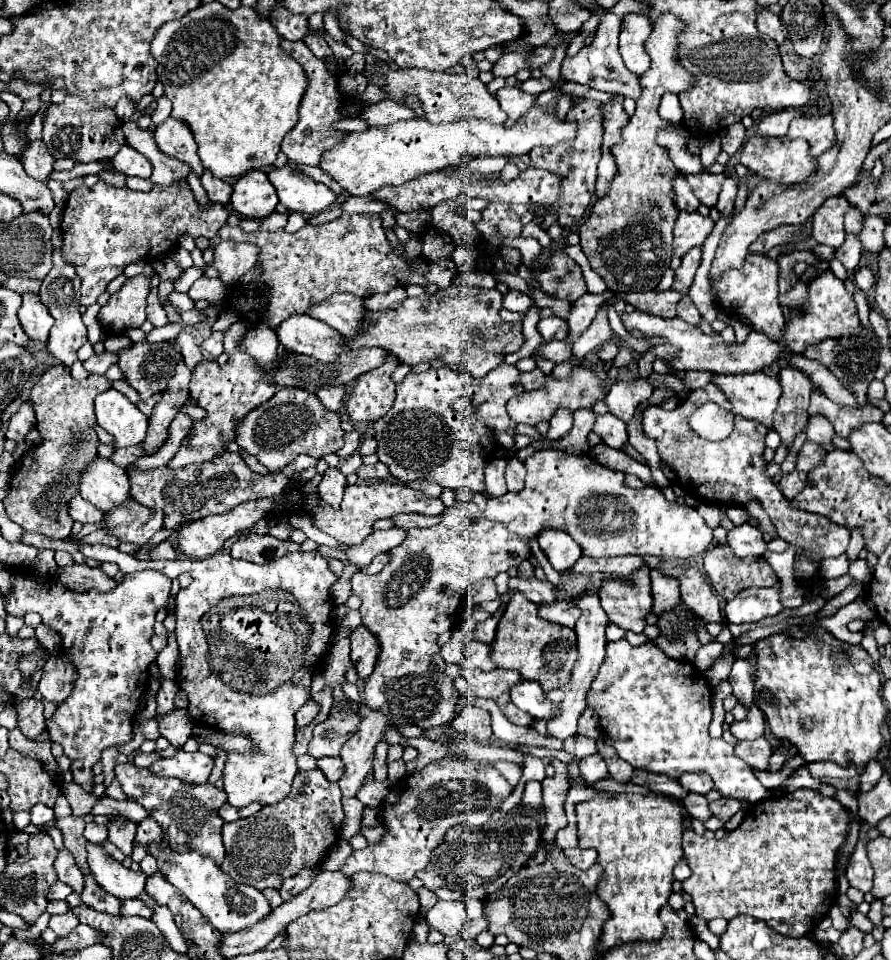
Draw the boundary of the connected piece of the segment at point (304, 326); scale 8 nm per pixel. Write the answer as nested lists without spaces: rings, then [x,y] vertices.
[[[296,314],[284,320],[278,326],[278,340],[284,348],[314,356],[320,362],[334,362],[338,354],[350,352],[350,346],[346,346],[346,338],[342,334],[324,322],[310,318],[308,314]]]

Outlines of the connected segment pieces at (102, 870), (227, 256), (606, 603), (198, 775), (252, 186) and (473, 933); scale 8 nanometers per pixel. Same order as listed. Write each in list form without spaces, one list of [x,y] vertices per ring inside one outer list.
[[[100,844],[88,846],[88,864],[94,872],[96,882],[120,900],[136,898],[144,892],[144,872],[124,868],[118,860],[110,858]]]
[[[220,242],[220,246],[214,250],[212,266],[220,272],[220,280],[224,284],[234,284],[254,268],[256,256],[258,256],[258,248],[252,244]]]
[[[642,566],[628,576],[614,576],[606,580],[598,596],[612,624],[636,634],[642,632],[646,626],[644,618],[652,608],[650,568]]]
[[[180,750],[172,758],[164,758],[152,764],[152,772],[158,776],[174,776],[188,784],[202,784],[208,780],[214,768],[214,758],[202,752],[184,752]]]
[[[250,170],[234,182],[232,206],[236,212],[248,218],[266,218],[274,212],[278,196],[274,186],[268,182],[266,172]]]
[[[483,915],[478,921],[466,921],[463,929],[461,931],[462,938],[467,941],[468,943],[471,943],[475,941],[476,937],[480,932],[487,929],[488,922],[485,915]]]

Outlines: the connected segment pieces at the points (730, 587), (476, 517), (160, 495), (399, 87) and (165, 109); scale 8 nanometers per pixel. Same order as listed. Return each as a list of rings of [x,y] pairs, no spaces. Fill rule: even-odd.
[[[716,546],[704,556],[704,572],[708,574],[714,592],[724,600],[732,600],[748,586],[764,586],[768,580],[768,568],[764,560],[740,560],[730,554],[728,546]]]
[[[456,502],[442,514],[442,522],[438,526],[422,530],[412,528],[406,540],[398,548],[390,550],[390,556],[392,560],[382,568],[382,572],[372,576],[356,572],[352,576],[352,592],[358,594],[362,600],[362,624],[378,636],[382,646],[376,668],[366,678],[366,706],[372,710],[382,710],[396,726],[442,726],[454,720],[460,692],[454,686],[454,680],[444,674],[446,662],[440,654],[440,646],[436,644],[436,640],[442,632],[452,630],[464,614],[462,610],[468,588],[528,560],[530,546],[526,542],[520,542],[520,538],[514,538],[514,534],[510,534],[510,530],[506,530],[506,526],[502,526],[500,522],[490,522],[488,518],[484,518],[484,512],[474,502]]]
[[[222,452],[210,462],[194,464],[186,470],[170,470],[168,466],[156,470],[140,470],[134,464],[126,470],[132,484],[132,498],[144,506],[162,510],[166,514],[164,528],[176,528],[184,522],[204,518],[208,514],[224,514],[234,506],[256,500],[256,498],[276,498],[288,486],[288,478],[282,472],[256,474],[238,452]]]
[[[418,68],[390,70],[386,92],[396,102],[402,102],[404,94],[418,96],[424,106],[424,118],[432,124],[456,122],[456,120],[464,120],[464,118],[472,118],[472,116],[484,118],[494,124],[504,124],[504,120],[506,120],[506,114],[502,112],[498,100],[486,90],[486,86],[478,78],[472,78],[468,72],[448,74],[448,72],[430,72],[430,70],[418,70]]]
[[[160,96],[158,98],[158,108],[152,112],[152,130],[162,122],[162,120],[166,120],[168,116],[170,116],[170,110],[172,110],[172,106],[170,106],[170,102],[168,102],[168,98],[166,96]]]

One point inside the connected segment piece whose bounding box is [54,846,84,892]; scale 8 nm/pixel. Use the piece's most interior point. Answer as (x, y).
(67, 871)

